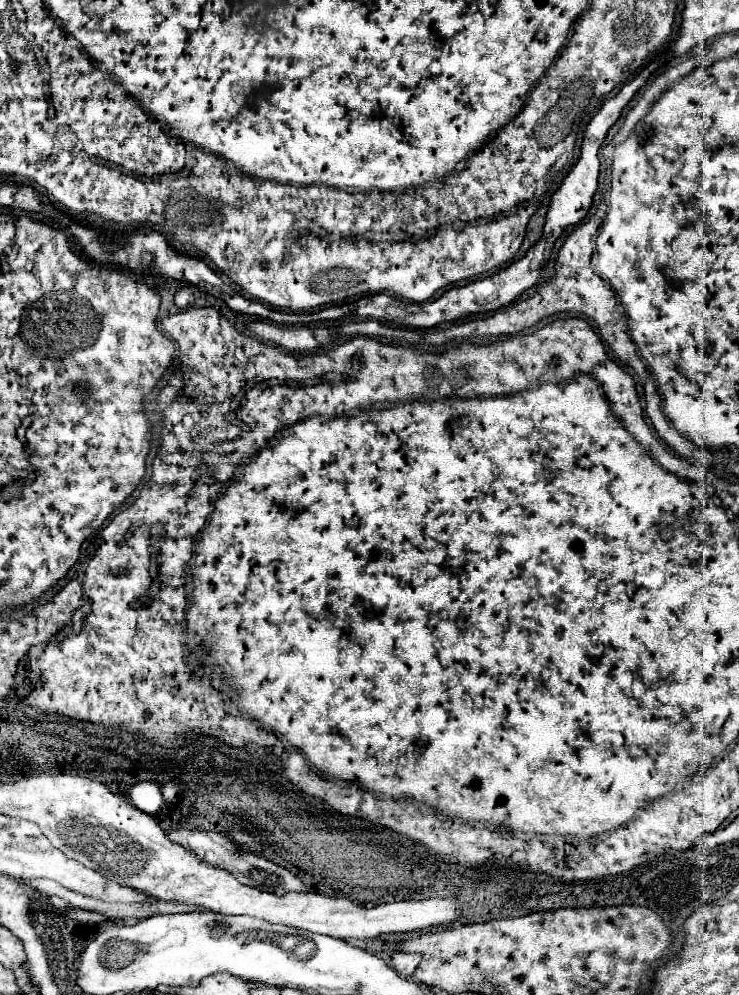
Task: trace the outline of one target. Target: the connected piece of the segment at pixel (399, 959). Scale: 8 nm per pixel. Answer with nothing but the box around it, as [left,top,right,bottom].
[392,952,420,976]

